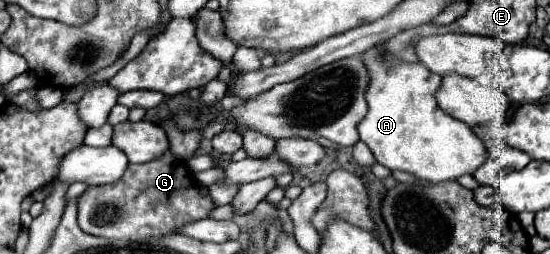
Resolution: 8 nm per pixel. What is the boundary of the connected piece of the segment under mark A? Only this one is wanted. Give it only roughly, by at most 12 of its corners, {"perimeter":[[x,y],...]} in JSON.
{"perimeter":[[378,47],[360,141],[390,171],[472,175],[488,147],[434,101],[442,77]]}

